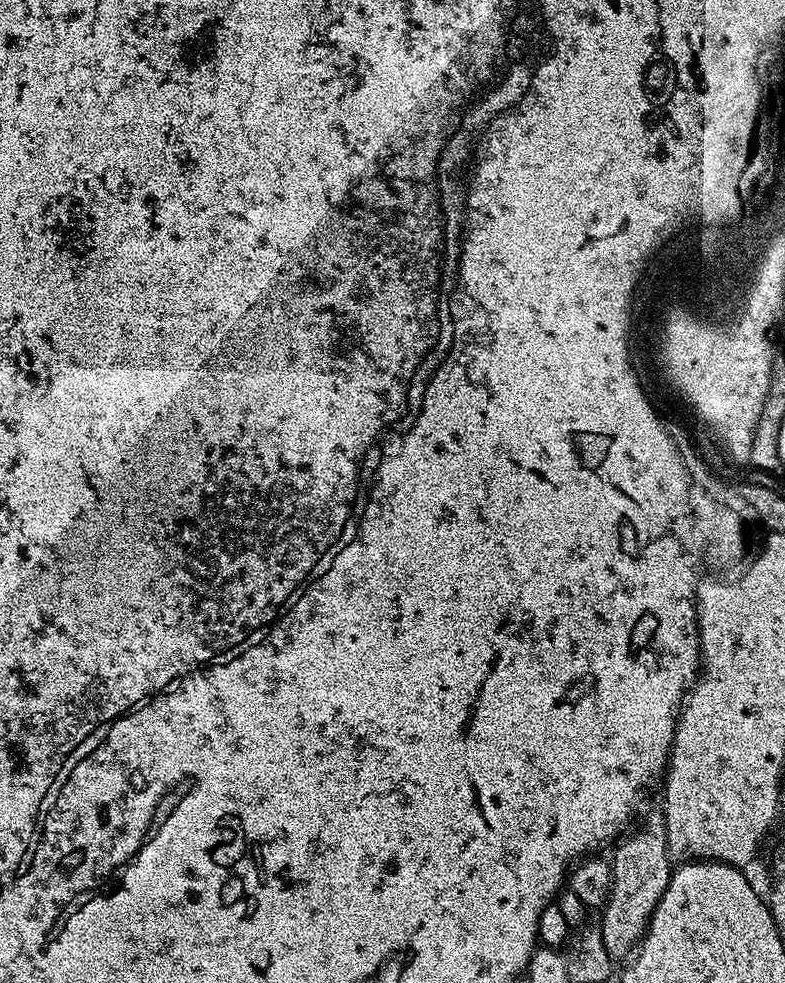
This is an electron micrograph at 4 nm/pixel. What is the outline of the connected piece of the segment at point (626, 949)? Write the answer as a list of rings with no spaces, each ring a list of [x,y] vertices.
[[[663,811],[646,813],[640,829],[631,832],[615,845],[616,853],[610,856],[612,885],[608,900],[599,913],[598,927],[602,942],[606,942],[606,954],[610,954],[613,962],[620,962],[623,956],[631,957],[637,951],[662,894],[666,894],[666,886],[674,871],[674,857],[668,850],[668,831]]]

